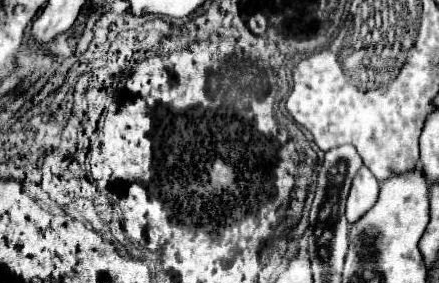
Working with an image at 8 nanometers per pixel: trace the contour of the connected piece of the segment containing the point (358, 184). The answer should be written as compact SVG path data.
M362 164L362 168L358 170L358 176L354 176L354 182L352 182L352 188L348 194L348 202L346 202L348 222L350 224L356 222L366 210L370 210L372 204L376 202L376 198L378 198L378 180Z

